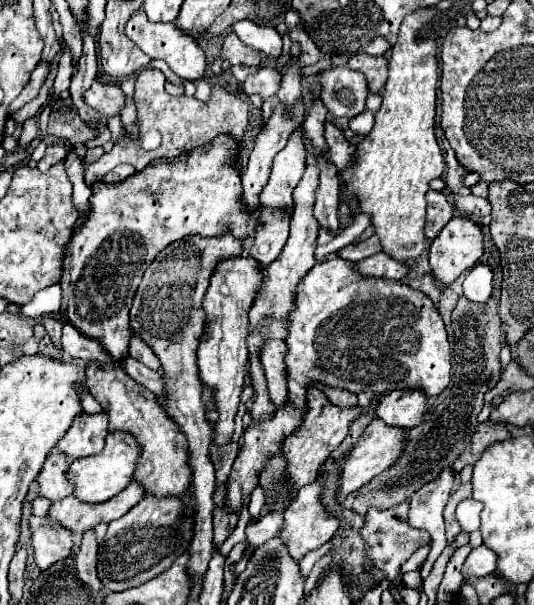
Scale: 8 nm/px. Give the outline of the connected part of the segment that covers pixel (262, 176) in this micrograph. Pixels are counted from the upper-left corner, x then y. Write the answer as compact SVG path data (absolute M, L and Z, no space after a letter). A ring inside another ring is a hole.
M302 100L296 102L292 118L284 118L282 110L284 110L284 106L278 104L278 108L274 110L274 114L268 120L268 124L256 136L254 150L250 154L246 170L242 174L244 204L248 204L248 208L256 208L258 206L258 198L260 198L262 188L268 182L270 166L272 166L274 156L286 146L288 136L292 134L292 130L296 126L300 126L302 120L304 120L304 104L302 104Z

